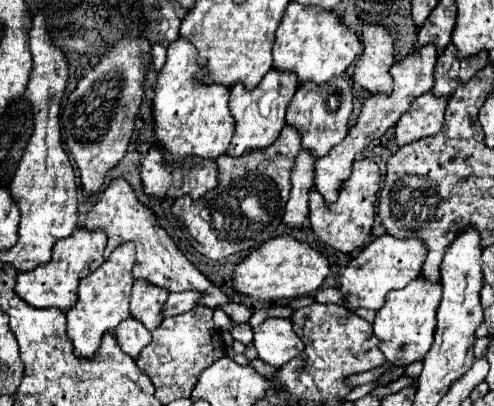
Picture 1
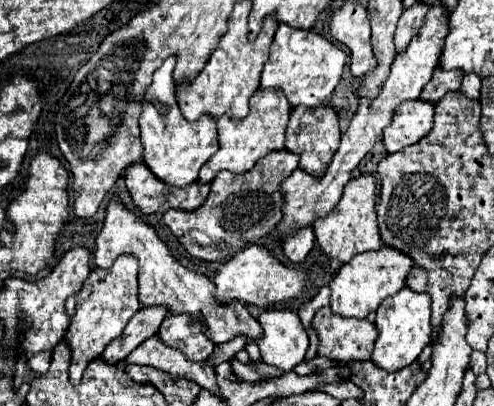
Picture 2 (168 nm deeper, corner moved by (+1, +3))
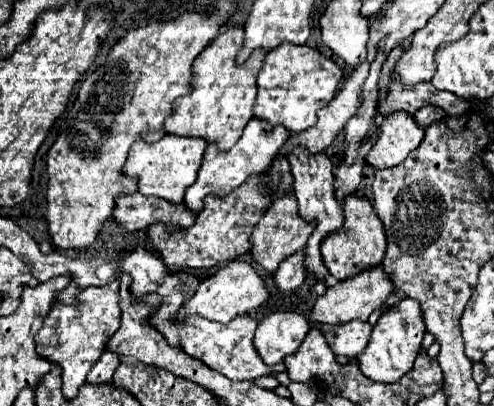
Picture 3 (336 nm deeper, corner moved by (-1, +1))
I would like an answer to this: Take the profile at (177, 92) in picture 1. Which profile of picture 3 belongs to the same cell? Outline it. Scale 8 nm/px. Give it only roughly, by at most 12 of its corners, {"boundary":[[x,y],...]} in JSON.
{"boundary":[[165,134],[131,146],[139,190],[183,202],[207,140]]}

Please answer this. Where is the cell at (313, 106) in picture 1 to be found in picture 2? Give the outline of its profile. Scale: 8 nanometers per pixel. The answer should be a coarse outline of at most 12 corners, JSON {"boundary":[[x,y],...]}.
{"boundary":[[329,106],[291,110],[285,150],[321,178],[341,140]]}

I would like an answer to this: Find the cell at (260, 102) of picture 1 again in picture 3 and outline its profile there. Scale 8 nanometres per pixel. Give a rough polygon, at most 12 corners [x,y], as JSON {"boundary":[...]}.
{"boundary":[[251,118],[233,148],[209,144],[185,194],[229,194],[265,172],[289,140],[285,126]]}

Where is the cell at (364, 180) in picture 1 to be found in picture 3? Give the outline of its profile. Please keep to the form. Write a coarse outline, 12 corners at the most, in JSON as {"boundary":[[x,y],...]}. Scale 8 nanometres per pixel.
{"boundary":[[367,196],[343,200],[345,224],[321,242],[331,276],[381,264],[385,232]]}

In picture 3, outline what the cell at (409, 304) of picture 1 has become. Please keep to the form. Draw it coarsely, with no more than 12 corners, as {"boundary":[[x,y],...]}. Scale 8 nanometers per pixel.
{"boundary":[[419,302],[385,310],[357,362],[377,382],[411,370],[425,336]]}

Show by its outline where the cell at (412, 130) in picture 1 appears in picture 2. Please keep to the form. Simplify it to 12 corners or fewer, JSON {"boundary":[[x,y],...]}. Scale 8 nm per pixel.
{"boundary":[[407,100],[383,130],[387,154],[433,128],[433,104]]}

